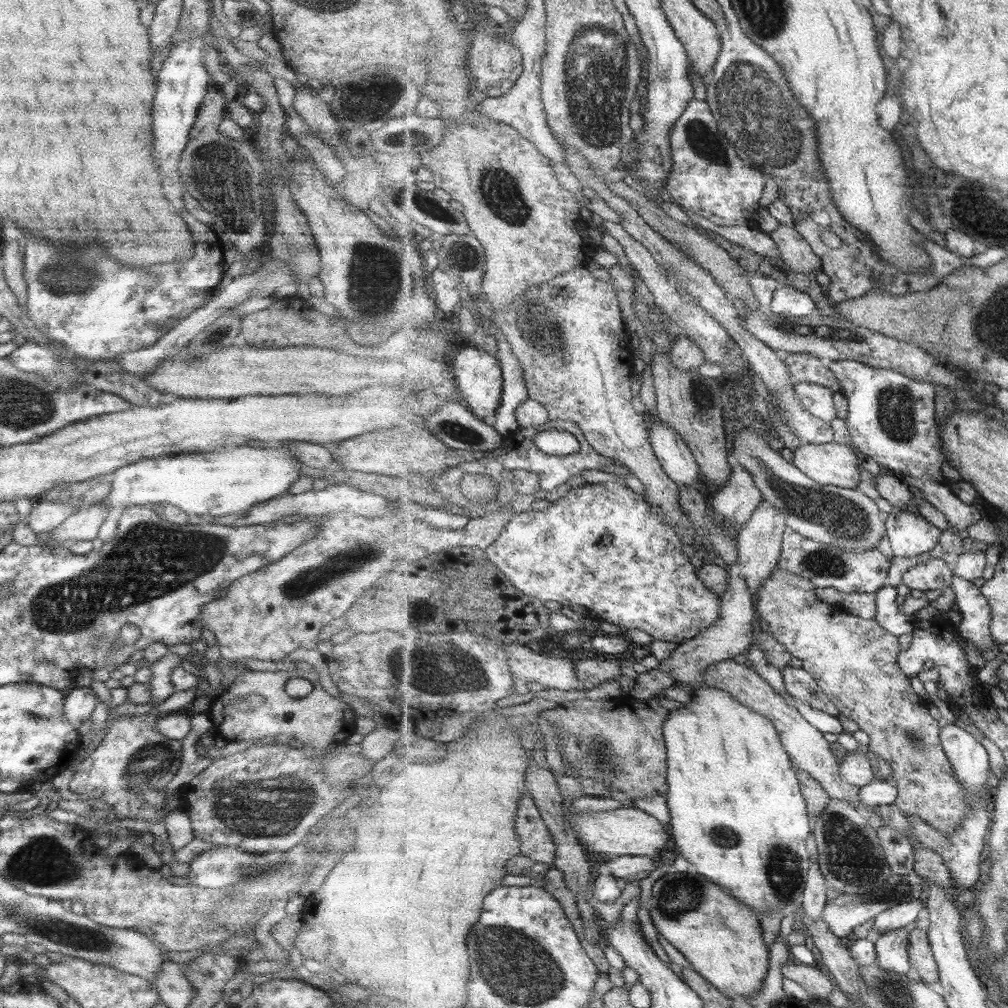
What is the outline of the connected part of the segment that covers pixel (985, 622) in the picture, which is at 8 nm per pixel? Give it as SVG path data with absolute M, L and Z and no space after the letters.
M954 575L954 581L951 586L955 595L955 602L958 606L959 613L962 615L961 622L957 627L960 636L966 641L970 641L981 647L988 653L993 653L997 647L992 637L992 608L979 586L975 586L970 580L965 580L960 576Z

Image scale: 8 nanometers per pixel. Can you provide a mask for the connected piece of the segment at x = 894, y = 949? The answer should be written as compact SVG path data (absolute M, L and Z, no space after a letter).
M890 930L876 942L878 963L885 970L902 975L913 975L909 948L910 930Z

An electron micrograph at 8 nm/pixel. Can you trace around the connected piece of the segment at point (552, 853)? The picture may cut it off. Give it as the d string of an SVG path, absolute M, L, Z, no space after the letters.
M529 791L521 800L515 824L522 836L522 854L535 862L553 865L557 856L556 844Z

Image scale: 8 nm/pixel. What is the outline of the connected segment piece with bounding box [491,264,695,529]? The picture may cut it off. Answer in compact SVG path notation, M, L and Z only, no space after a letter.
M584 264L578 266L571 272L566 272L565 274L560 274L559 276L552 278L549 282L544 282L543 284L534 286L534 288L530 288L526 294L522 294L515 298L514 302L506 306L506 308L494 312L493 315L491 315L491 318L512 343L514 353L518 356L524 370L524 377L528 386L530 398L547 407L547 410L550 412L550 420L570 420L576 422L581 427L581 430L589 441L589 444L591 444L599 454L623 462L629 472L635 474L645 486L645 495L643 496L647 499L647 502L651 506L655 506L655 508L660 508L662 510L663 515L660 515L663 518L664 516L667 518L664 520L667 523L667 526L672 525L671 528L695 528L693 519L686 516L685 511L681 509L680 488L678 484L667 474L667 471L664 469L659 457L655 454L654 447L651 444L649 429L647 429L647 421L650 415L644 415L638 410L634 410L633 404L631 404L631 398L633 398L633 390L631 390L631 382L633 382L633 378L631 378L631 372L633 372L633 366L636 362L635 354L633 353L635 348L633 348L629 343L631 342L629 339L630 332L626 328L626 319L621 316L621 310L619 310L619 298L617 298L617 292L615 292L613 284L609 281L603 282L603 280L595 278L595 276L593 276L589 271L589 264Z

